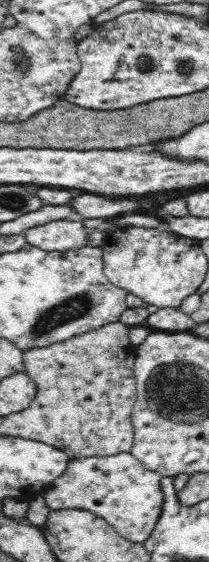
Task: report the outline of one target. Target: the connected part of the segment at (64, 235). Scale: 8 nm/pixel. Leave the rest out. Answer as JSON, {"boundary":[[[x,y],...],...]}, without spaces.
{"boundary":[[[69,220],[51,221],[24,231],[28,244],[50,252],[66,252],[87,246],[83,223]]]}

